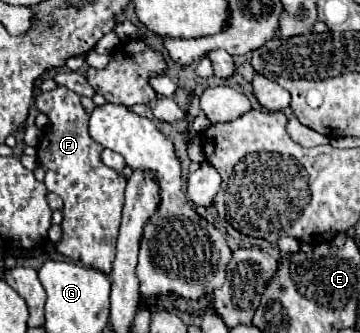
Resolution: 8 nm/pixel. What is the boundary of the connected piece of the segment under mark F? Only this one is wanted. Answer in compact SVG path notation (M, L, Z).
M55 88L37 96L37 108L45 112L51 120L51 126L45 128L39 144L37 158L39 166L45 170L45 186L49 192L55 192L63 198L63 238L57 242L57 252L81 262L89 268L95 268L103 274L111 272L115 260L115 242L121 224L123 192L125 180L111 168L101 162L101 150L87 130L89 114L81 106L81 98L67 90Z

